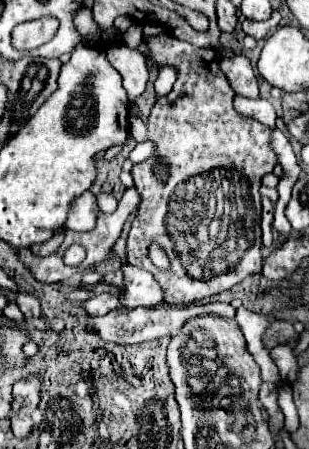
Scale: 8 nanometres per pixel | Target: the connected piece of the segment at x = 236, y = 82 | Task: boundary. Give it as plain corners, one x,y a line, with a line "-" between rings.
234,55
232,59
220,59
220,69
228,77
234,91
248,99
260,99
258,81
254,77
252,65
244,55

